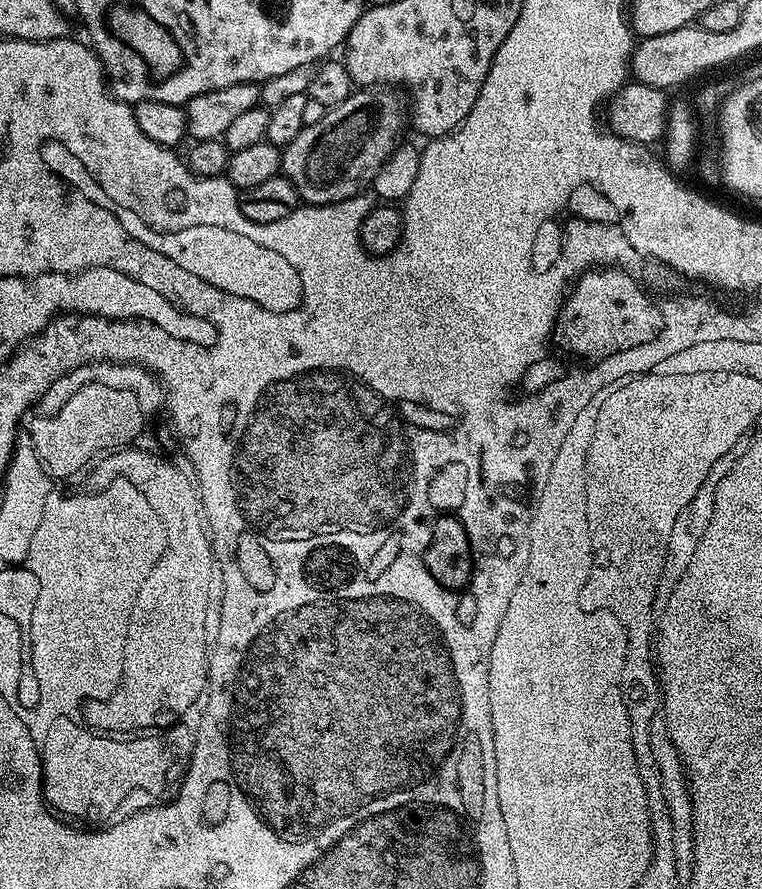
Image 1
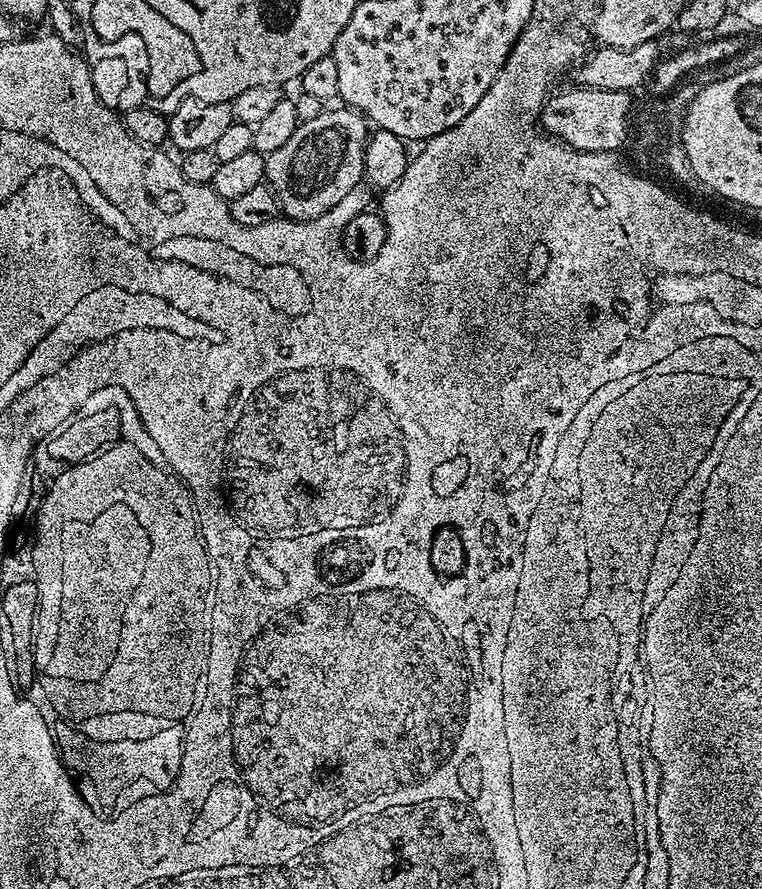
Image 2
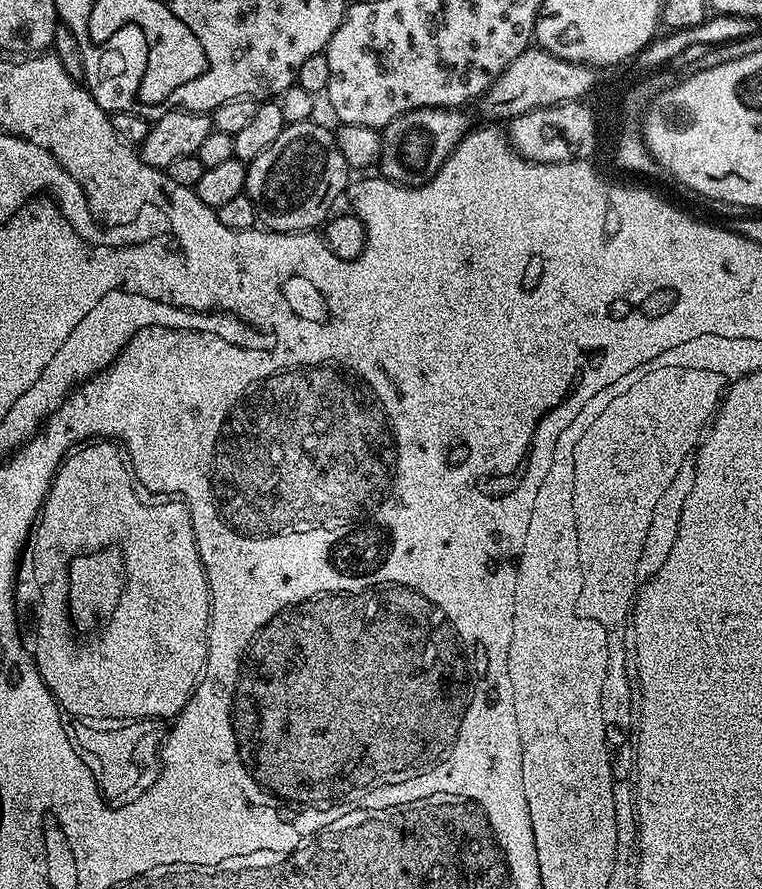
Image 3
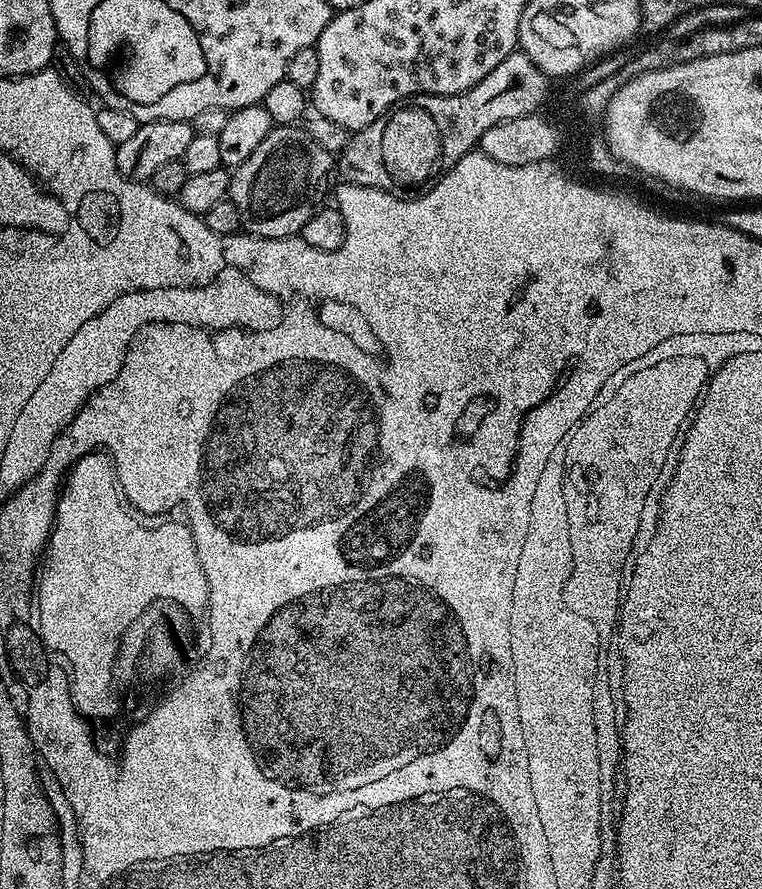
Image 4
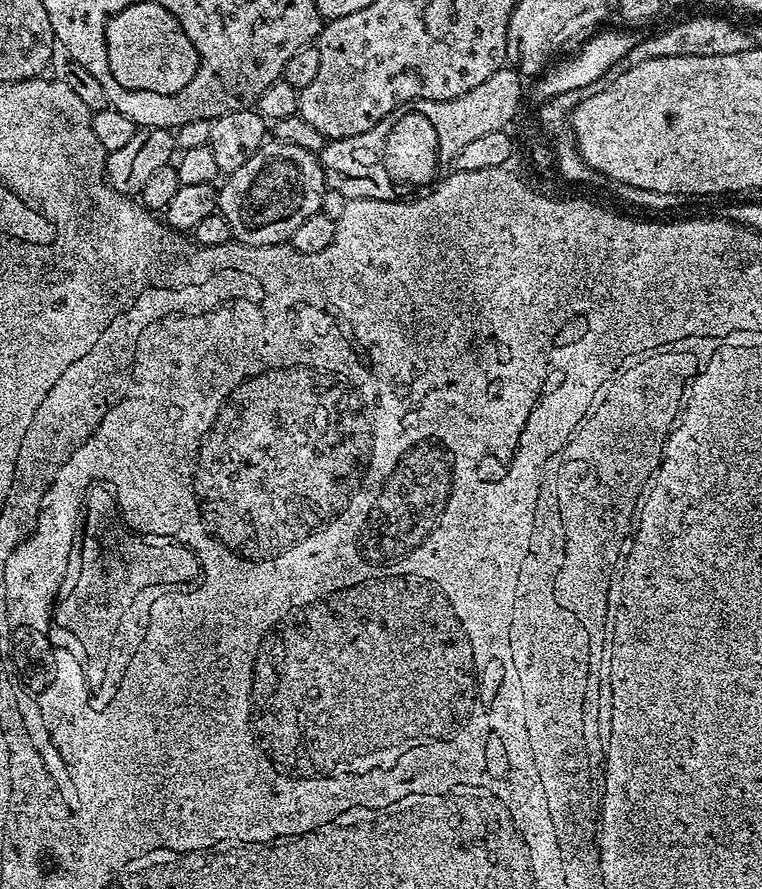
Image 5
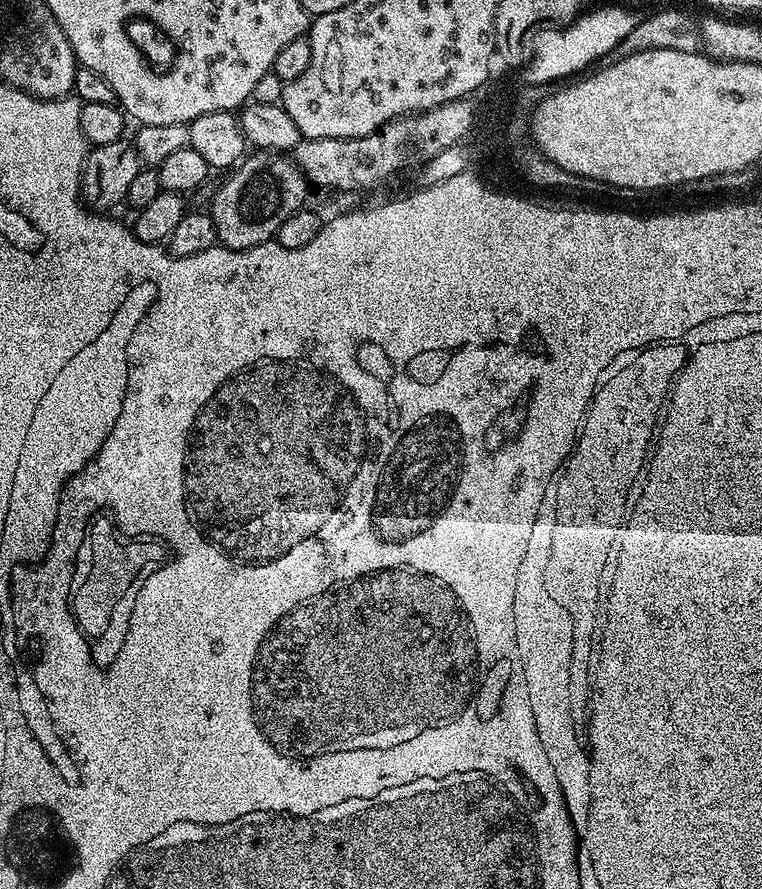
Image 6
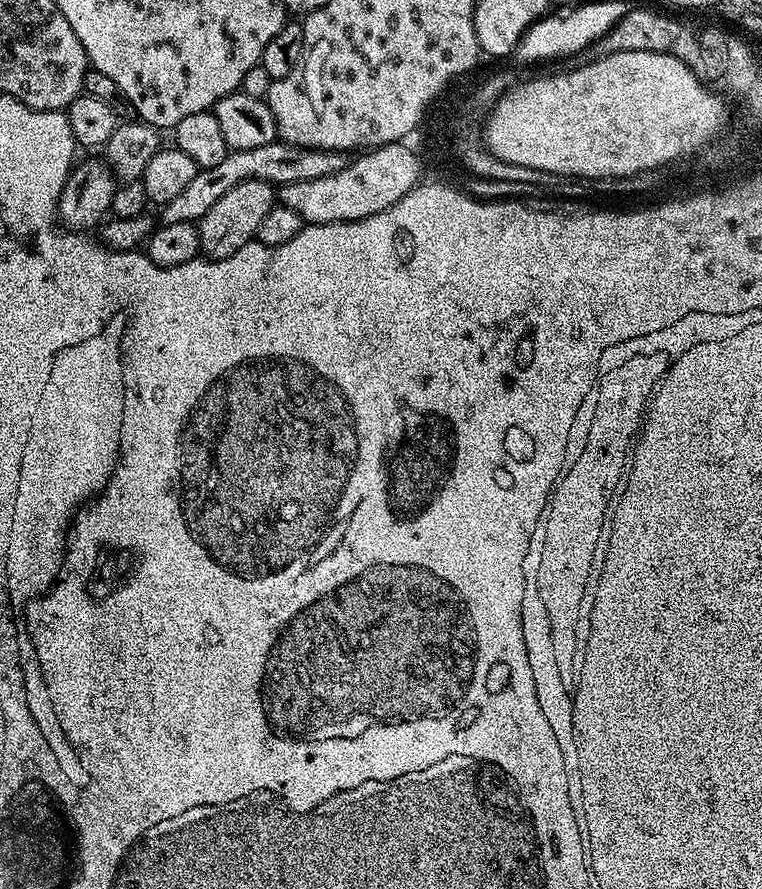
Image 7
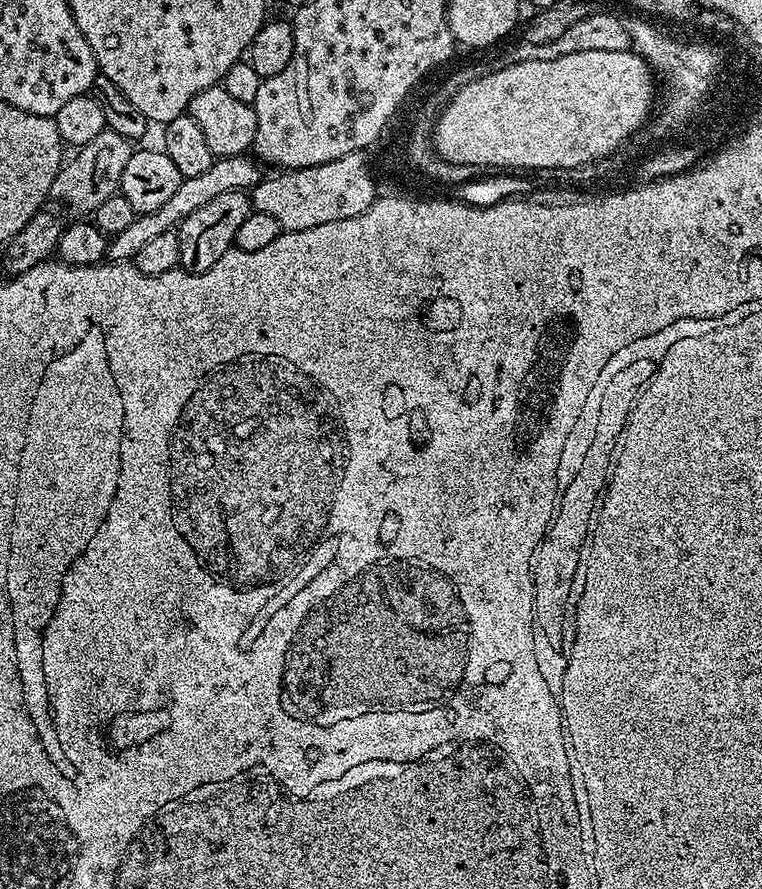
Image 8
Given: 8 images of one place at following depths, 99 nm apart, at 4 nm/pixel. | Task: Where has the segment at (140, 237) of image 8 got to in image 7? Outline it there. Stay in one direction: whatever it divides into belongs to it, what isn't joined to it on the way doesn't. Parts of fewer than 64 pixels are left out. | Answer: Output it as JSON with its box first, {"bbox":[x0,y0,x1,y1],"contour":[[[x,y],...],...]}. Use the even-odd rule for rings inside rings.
{"bbox":[158,138,346,224],"contour":[[[277,138],[266,146],[254,146],[254,150],[229,151],[218,166],[201,168],[196,171],[194,178],[175,197],[170,198],[159,209],[158,220],[160,224],[169,224],[170,222],[190,222],[196,224],[226,194],[229,190],[234,190],[238,182],[247,180],[265,180],[270,185],[279,186],[289,184],[290,182],[311,182],[313,178],[326,178],[338,170],[342,170],[346,160],[341,153],[327,152],[321,148],[299,148],[293,144],[286,144],[283,140]]]}

